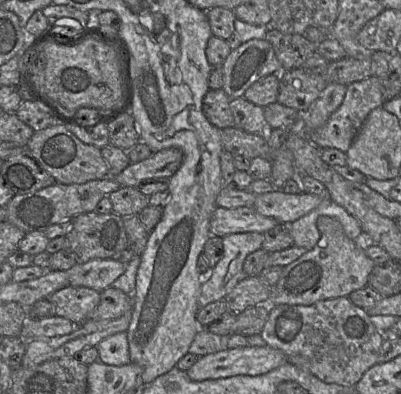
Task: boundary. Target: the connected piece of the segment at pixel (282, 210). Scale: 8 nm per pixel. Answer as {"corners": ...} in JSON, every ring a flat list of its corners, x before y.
{"corners":[[281,190,256,195,253,208,261,215,275,219,279,224,290,225,302,216,308,214,323,201,324,197,315,194,301,193,298,195,286,194]]}

